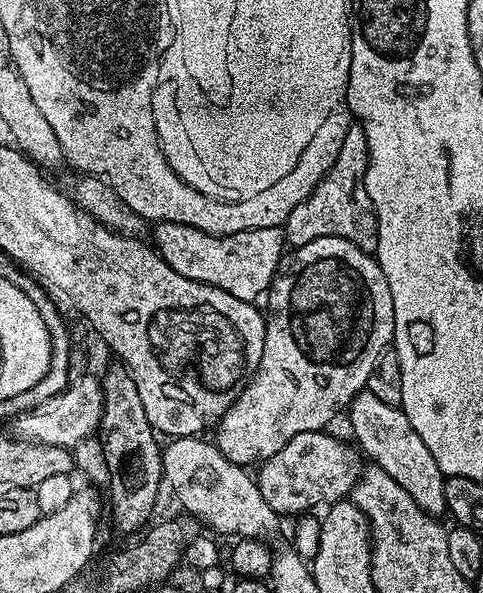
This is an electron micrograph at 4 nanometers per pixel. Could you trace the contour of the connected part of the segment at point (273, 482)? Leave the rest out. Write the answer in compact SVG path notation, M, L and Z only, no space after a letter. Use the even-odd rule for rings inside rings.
M308 430L300 433L299 436L292 437L288 445L284 445L279 453L266 459L257 468L256 478L260 495L280 517L284 517L286 513L290 512L298 515L315 510L314 507L320 506L319 508L321 508L323 505L343 500L353 492L364 469L363 458L355 446L336 439L330 433L325 430Z

